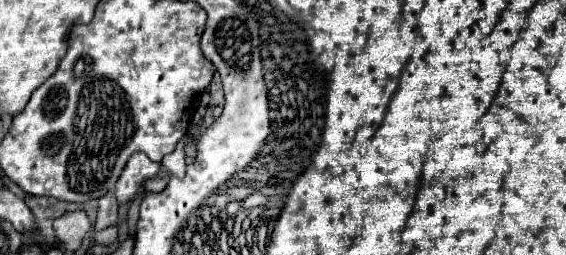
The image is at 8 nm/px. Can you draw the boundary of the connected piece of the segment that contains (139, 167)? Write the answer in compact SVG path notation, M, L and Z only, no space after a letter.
M134 153L128 159L120 179L116 181L116 189L114 189L116 199L120 203L128 203L130 199L134 199L136 193L142 189L142 183L146 179L156 177L158 171L160 171L160 163L150 161L144 153Z

